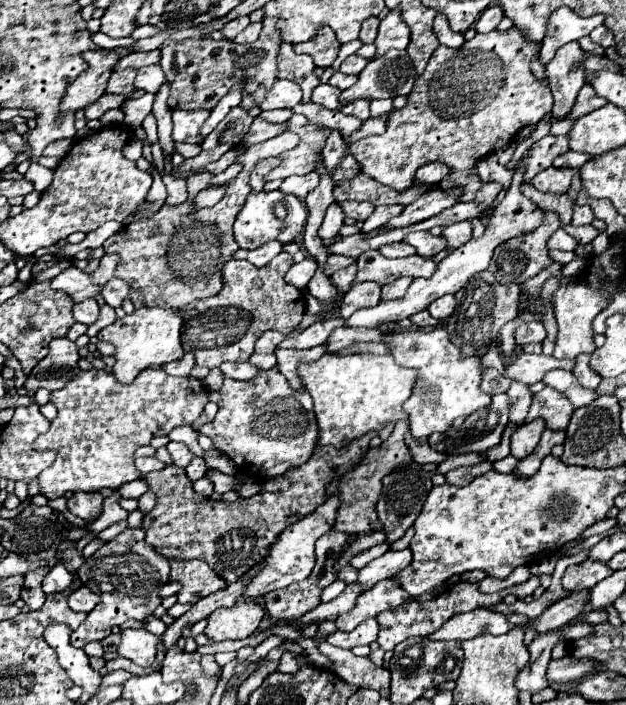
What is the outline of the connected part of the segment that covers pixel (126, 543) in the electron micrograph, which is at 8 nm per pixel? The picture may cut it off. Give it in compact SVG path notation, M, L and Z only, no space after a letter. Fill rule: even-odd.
M126 528L120 536L106 542L90 560L86 560L80 566L78 578L82 580L82 584L86 584L86 588L90 588L94 594L100 596L100 602L86 616L86 620L72 632L72 646L84 648L88 642L100 642L110 634L112 626L122 626L130 618L142 620L162 604L160 588L170 578L170 564L166 558L156 554L152 546L146 544L144 536L146 534L142 534L140 528L136 530ZM122 554L138 554L144 556L144 560L148 562L96 562L106 556L122 556ZM96 564L100 564L100 570L94 570ZM108 564L116 564L116 566L108 566Z

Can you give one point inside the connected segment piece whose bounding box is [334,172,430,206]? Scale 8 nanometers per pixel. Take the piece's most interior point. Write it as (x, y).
(360, 188)

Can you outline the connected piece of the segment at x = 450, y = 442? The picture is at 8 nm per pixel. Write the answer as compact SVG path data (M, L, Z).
M506 394L492 396L492 404L470 414L460 428L450 428L444 432L442 440L446 448L442 454L468 454L468 452L486 452L494 448L508 424L508 398Z

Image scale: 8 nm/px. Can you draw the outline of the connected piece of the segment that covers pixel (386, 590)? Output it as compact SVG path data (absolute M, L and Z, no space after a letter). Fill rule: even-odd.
M394 576L388 580L378 582L372 590L362 592L354 604L354 608L346 614L340 614L336 618L336 626L342 632L352 632L360 622L364 622L366 618L374 618L376 614L394 608L394 606L402 606L406 602L412 602L414 598L410 594L406 594L398 582L394 582Z

